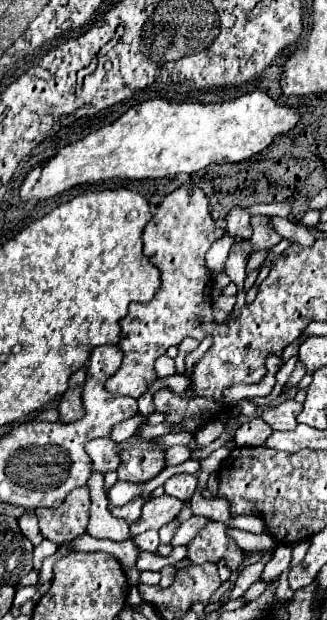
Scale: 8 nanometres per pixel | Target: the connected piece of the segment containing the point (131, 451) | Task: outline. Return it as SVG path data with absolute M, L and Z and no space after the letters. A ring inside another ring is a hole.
M132 435L118 445L120 465L118 479L130 483L146 483L164 469L164 447L154 447L154 441Z

